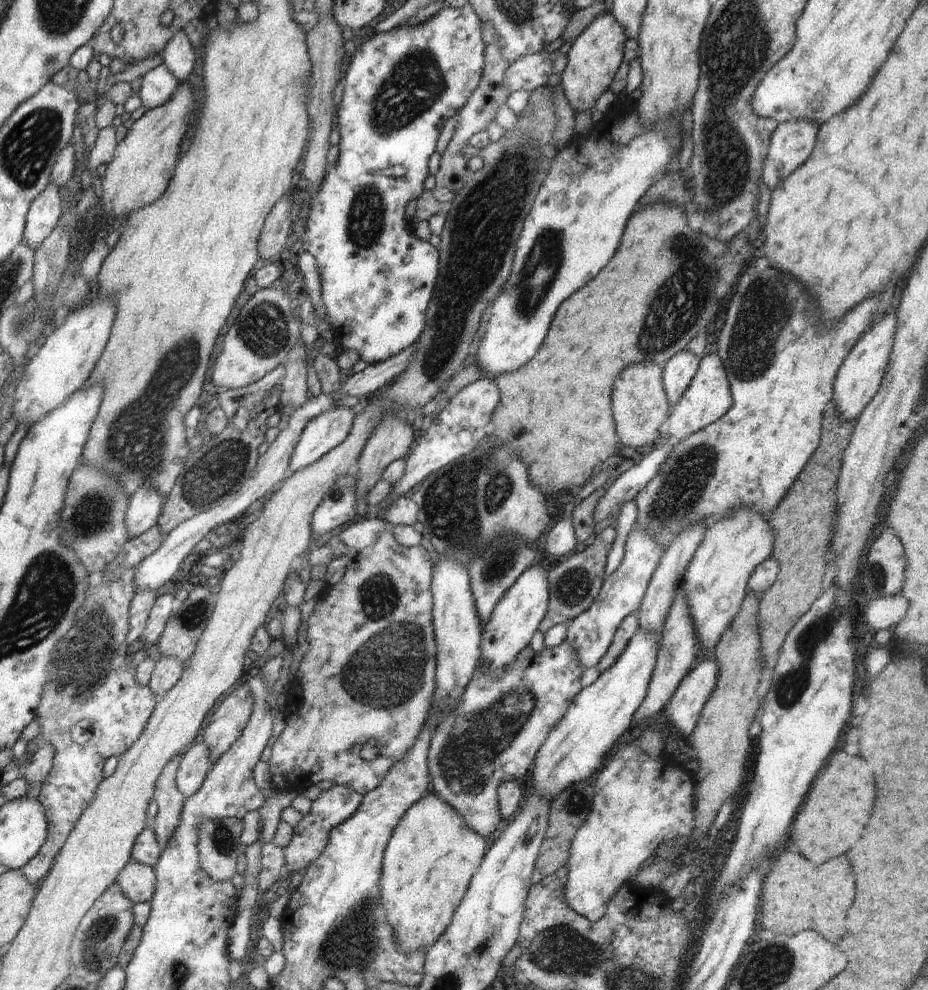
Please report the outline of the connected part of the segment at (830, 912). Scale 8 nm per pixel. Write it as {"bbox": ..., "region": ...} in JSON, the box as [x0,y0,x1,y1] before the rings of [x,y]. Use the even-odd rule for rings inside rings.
{"bbox":[758,850,854,944],"region":[[[788,850],[774,858],[774,868],[763,878],[761,902],[758,911],[762,914],[760,926],[775,935],[793,935],[800,930],[812,928],[828,942],[836,944],[846,928],[846,910],[854,902],[854,872],[846,856],[838,856],[820,868],[814,868],[804,856]]]}

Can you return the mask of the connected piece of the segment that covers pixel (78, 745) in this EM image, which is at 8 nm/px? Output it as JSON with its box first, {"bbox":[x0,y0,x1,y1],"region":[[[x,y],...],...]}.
{"bbox":[21,568,157,885],"region":[[[135,568],[125,569],[118,579],[108,579],[103,576],[100,585],[93,587],[89,586],[87,591],[87,598],[85,603],[82,605],[80,612],[78,613],[78,618],[76,618],[73,627],[65,634],[65,637],[57,642],[56,648],[52,651],[52,660],[48,669],[49,681],[44,685],[44,692],[40,699],[40,704],[37,708],[37,717],[34,722],[39,724],[41,728],[42,738],[45,743],[50,743],[55,750],[55,755],[53,758],[53,765],[51,766],[49,775],[41,786],[40,794],[38,795],[38,800],[43,806],[43,811],[48,821],[47,833],[48,836],[44,841],[44,844],[40,847],[40,850],[33,856],[22,868],[21,871],[23,875],[31,882],[36,885],[40,885],[42,878],[47,875],[50,867],[53,865],[53,860],[55,856],[60,852],[60,849],[64,846],[68,835],[71,830],[75,827],[77,820],[80,815],[89,807],[89,804],[95,799],[95,792],[100,784],[102,777],[102,768],[104,768],[104,762],[110,758],[110,756],[121,757],[136,741],[140,738],[146,723],[150,716],[152,716],[152,711],[156,708],[157,698],[151,693],[149,686],[140,686],[135,683],[134,673],[136,669],[136,664],[131,664],[132,655],[126,654],[128,652],[129,644],[126,642],[126,633],[128,632],[128,613],[131,607],[131,600],[136,594],[134,592],[135,585],[133,584],[133,578],[135,575]]]}

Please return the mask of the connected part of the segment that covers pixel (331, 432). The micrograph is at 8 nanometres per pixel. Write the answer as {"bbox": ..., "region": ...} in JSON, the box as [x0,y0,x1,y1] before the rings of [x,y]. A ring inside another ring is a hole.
{"bbox":[290,407,356,474],"region":[[[334,407],[306,423],[298,444],[290,457],[292,474],[310,466],[327,452],[344,442],[350,432],[356,410]]]}

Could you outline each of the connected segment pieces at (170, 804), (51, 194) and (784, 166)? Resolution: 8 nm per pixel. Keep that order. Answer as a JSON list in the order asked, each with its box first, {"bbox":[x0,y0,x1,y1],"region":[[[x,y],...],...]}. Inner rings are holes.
[{"bbox":[154,754,185,847],"region":[[[183,754],[173,756],[164,766],[159,777],[155,780],[155,798],[158,805],[157,815],[154,817],[156,828],[154,834],[160,847],[164,847],[176,830],[180,820],[180,813],[185,796],[178,790],[175,778]]]},{"bbox":[23,182,63,249],"region":[[[51,182],[48,183],[30,205],[23,234],[23,241],[30,248],[37,249],[51,235],[63,214],[58,189]]]},{"bbox":[762,120,818,190],"region":[[[791,120],[779,123],[772,133],[763,162],[762,180],[774,190],[812,154],[818,127],[813,121]]]}]

